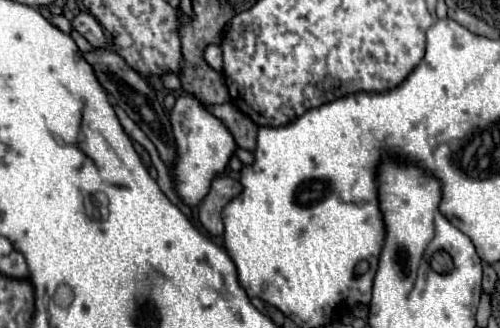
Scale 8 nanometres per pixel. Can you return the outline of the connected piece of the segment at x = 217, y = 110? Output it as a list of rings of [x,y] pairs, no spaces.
[[[232,103],[212,105],[208,111],[228,127],[236,145],[240,145],[242,149],[248,149],[248,151],[254,149],[258,127],[244,113],[238,113],[238,109],[234,109]]]

